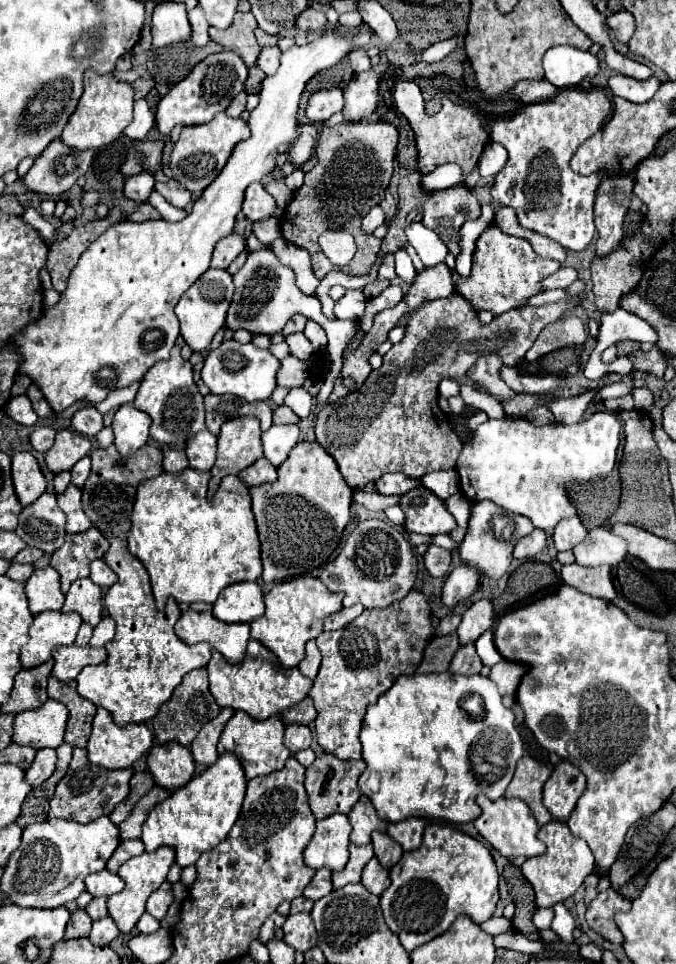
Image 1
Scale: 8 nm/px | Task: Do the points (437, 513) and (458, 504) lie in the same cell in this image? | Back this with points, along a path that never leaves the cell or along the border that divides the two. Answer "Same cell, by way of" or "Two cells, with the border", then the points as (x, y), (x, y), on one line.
Two cells, with the border (444, 501), (447, 510), (449, 510), (449, 512), (455, 517), (456, 520), (456, 528), (453, 530), (453, 532), (451, 532), (451, 535)

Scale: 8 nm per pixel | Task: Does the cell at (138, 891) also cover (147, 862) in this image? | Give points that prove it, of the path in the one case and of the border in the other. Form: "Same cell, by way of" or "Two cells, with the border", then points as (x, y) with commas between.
Same cell, by way of (137, 882)

